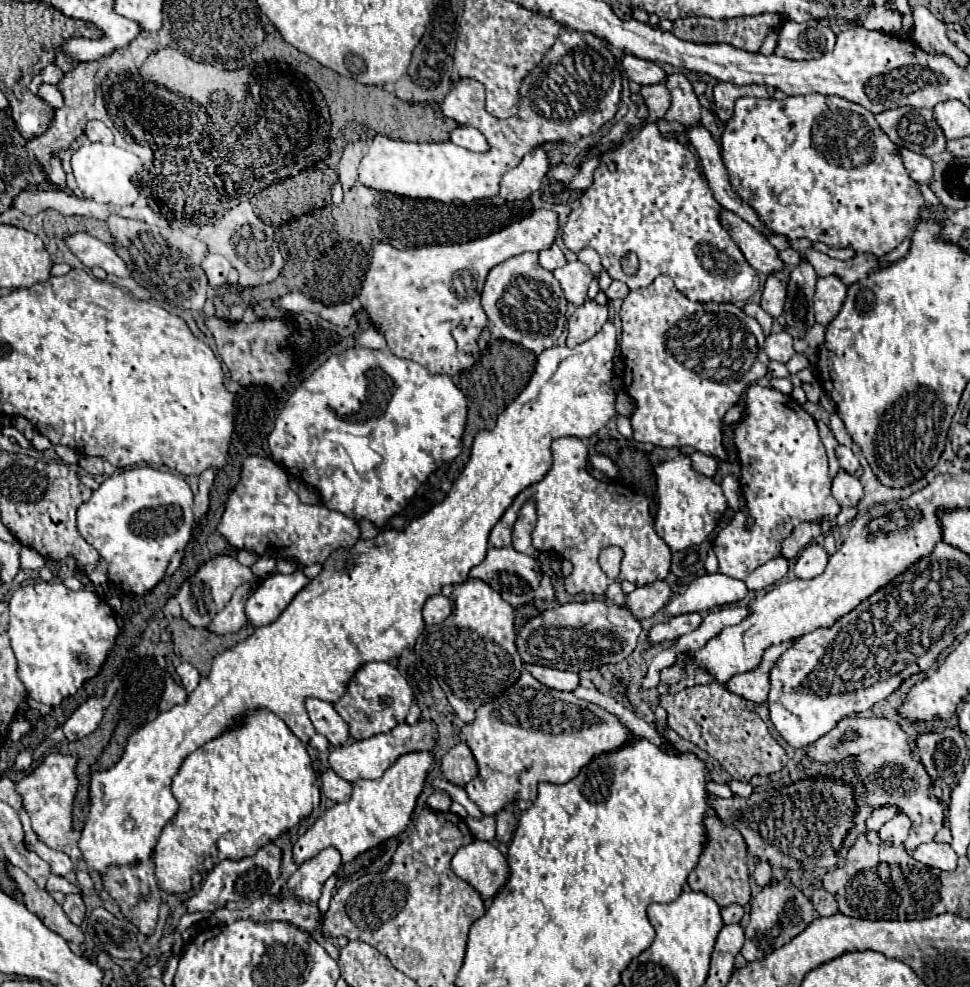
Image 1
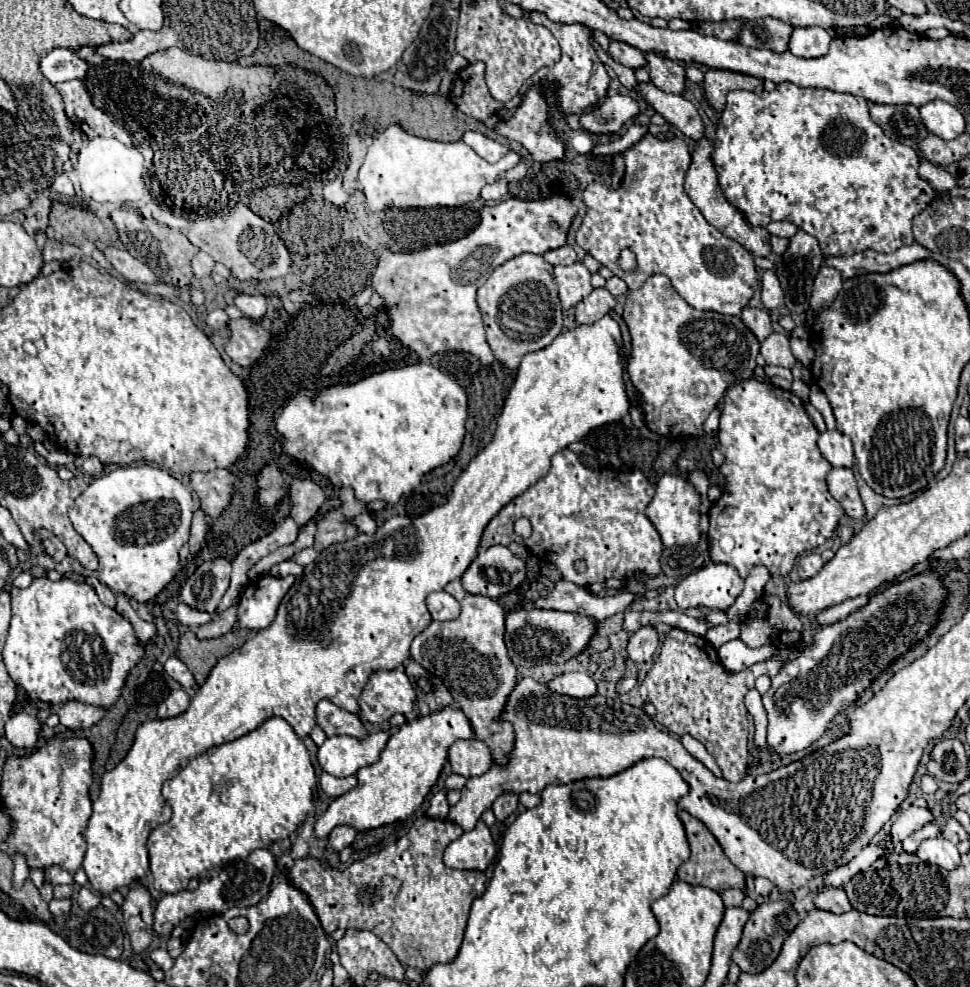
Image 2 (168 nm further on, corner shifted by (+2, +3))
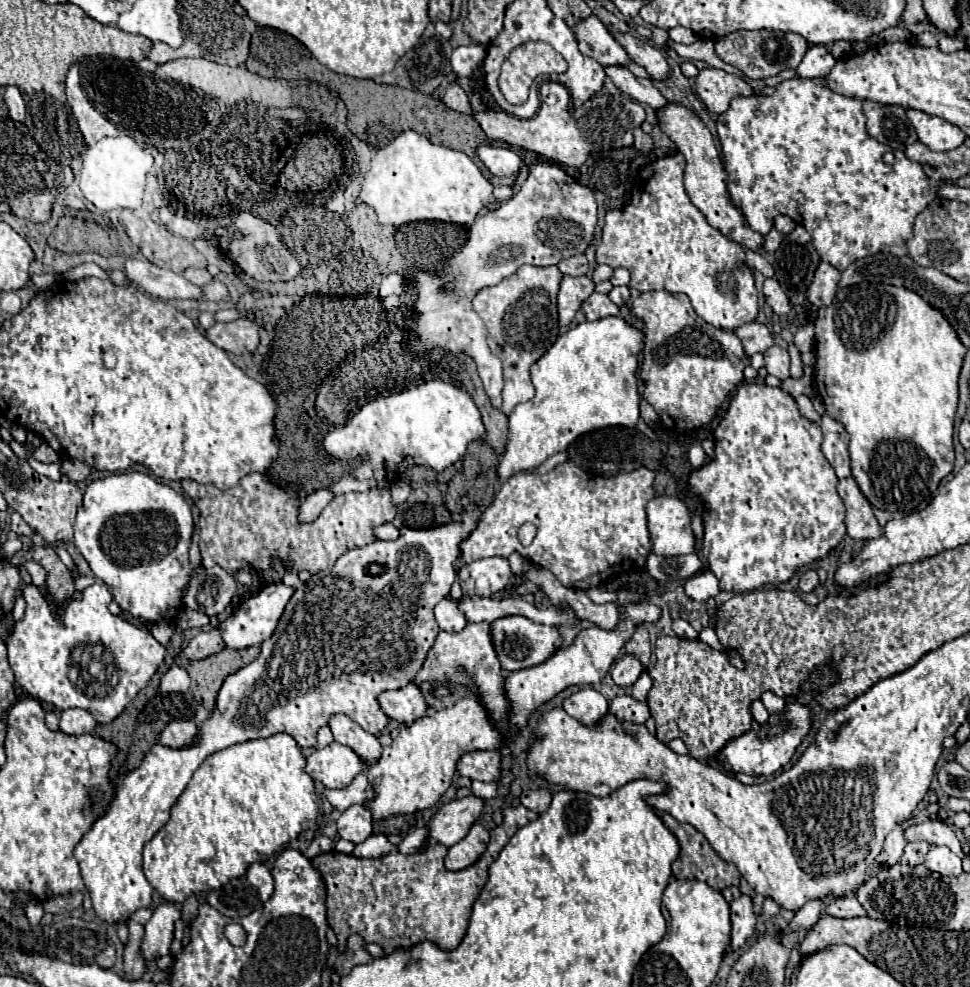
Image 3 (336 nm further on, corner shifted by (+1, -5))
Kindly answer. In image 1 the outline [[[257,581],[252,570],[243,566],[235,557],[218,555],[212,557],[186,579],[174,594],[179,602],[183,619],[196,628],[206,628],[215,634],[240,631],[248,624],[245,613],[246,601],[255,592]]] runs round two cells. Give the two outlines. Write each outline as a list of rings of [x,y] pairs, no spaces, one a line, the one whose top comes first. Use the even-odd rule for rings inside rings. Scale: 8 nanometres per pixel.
[[[218,555],[203,563],[192,577],[186,579],[174,597],[179,602],[183,619],[191,627],[207,628],[215,615],[229,603],[233,592],[243,583],[254,581],[256,581],[255,576],[248,566],[243,566],[235,557]]]
[[[257,581],[243,583],[233,592],[231,600],[219,611],[206,629],[215,634],[230,634],[240,631],[248,624],[245,613],[246,601],[255,592]]]

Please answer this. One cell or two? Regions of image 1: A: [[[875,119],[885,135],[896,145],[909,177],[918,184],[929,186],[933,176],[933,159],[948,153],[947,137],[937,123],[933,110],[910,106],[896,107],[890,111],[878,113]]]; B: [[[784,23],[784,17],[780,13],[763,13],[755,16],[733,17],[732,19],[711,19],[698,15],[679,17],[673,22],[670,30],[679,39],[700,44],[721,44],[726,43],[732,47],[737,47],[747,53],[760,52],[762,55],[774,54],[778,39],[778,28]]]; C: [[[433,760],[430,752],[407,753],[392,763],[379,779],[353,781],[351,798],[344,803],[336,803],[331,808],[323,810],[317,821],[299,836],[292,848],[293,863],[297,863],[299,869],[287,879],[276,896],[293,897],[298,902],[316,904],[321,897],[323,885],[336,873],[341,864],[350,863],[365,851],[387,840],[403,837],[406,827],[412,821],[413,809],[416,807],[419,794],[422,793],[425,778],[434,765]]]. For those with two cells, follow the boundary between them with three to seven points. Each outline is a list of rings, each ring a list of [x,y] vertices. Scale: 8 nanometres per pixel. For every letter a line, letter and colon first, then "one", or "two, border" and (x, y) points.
A: two, border (896, 146), (904, 146), (908, 150), (925, 154), (932, 159)
B: two, border (776, 30), (771, 30), (766, 35), (759, 47), (760, 51)
C: two, border (341, 863), (338, 852), (332, 846), (329, 846), (298, 865)

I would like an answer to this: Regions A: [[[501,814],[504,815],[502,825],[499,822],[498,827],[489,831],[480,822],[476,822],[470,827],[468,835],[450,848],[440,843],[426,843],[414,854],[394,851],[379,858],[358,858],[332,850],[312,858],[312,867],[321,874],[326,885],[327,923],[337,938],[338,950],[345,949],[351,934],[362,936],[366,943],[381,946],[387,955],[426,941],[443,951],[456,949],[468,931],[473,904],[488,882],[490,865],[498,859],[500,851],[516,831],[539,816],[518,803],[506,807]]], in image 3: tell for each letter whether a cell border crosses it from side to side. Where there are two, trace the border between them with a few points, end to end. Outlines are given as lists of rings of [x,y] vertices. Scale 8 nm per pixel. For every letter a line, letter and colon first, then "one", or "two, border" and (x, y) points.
A: two, border (490, 831), (483, 853), (464, 869), (452, 871), (444, 866), (448, 848)

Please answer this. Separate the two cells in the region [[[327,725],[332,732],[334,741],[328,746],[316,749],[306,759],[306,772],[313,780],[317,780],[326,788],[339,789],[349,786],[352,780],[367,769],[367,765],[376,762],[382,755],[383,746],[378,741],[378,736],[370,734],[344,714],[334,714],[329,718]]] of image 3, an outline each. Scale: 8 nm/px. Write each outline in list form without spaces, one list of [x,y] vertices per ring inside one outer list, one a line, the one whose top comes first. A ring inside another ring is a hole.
[[[334,714],[329,718],[327,725],[332,732],[334,741],[345,746],[350,746],[358,756],[365,760],[367,765],[376,762],[382,755],[383,746],[378,741],[378,736],[370,734],[344,714]]]
[[[333,741],[328,746],[316,749],[313,754],[310,754],[306,759],[305,769],[313,780],[317,780],[326,788],[339,789],[349,786],[360,772],[367,769],[367,764],[350,746]]]

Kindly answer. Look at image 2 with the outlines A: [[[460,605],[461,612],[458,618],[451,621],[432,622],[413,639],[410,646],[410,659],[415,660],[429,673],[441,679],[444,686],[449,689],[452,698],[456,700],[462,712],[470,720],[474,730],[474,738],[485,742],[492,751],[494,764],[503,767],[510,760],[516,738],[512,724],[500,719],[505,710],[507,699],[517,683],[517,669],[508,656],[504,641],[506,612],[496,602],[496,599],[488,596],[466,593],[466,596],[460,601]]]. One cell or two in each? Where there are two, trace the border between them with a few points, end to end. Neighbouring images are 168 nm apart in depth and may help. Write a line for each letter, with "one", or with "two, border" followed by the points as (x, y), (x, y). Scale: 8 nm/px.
A: one

